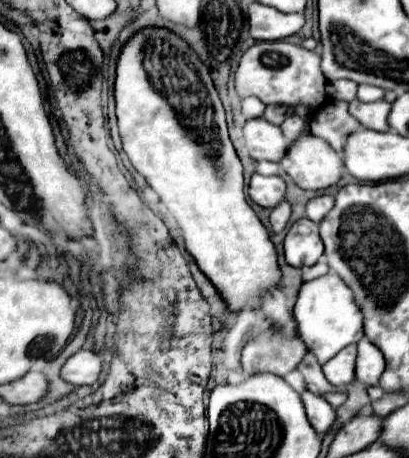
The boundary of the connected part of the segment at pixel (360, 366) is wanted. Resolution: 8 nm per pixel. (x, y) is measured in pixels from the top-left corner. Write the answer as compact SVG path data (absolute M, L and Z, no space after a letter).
M362 338L358 342L358 358L356 358L356 378L366 386L374 386L384 372L384 356L380 350L368 340Z

